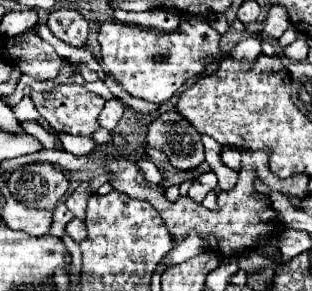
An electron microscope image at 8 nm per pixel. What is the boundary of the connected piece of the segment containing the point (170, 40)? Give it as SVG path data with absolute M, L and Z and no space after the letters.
M193 20L193 32L189 34L181 30L157 32L133 24L103 22L97 40L105 72L115 78L127 94L155 104L167 102L187 80L203 74L215 56L221 60L217 32L209 26L209 38L203 38L203 26L199 26L197 20Z

